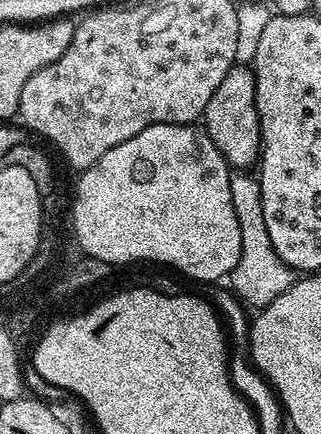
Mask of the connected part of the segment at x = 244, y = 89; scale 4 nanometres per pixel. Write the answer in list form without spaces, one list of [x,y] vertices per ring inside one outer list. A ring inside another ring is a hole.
[[[249,66],[231,67],[229,73],[224,77],[224,81],[220,81],[220,89],[216,89],[216,93],[212,93],[212,101],[208,101],[204,116],[206,131],[210,134],[209,142],[216,145],[217,154],[222,155],[234,169],[250,169],[253,163],[255,166],[259,162],[264,146],[264,119],[263,116],[262,119],[258,116],[258,83],[254,80],[253,73],[246,67]]]

